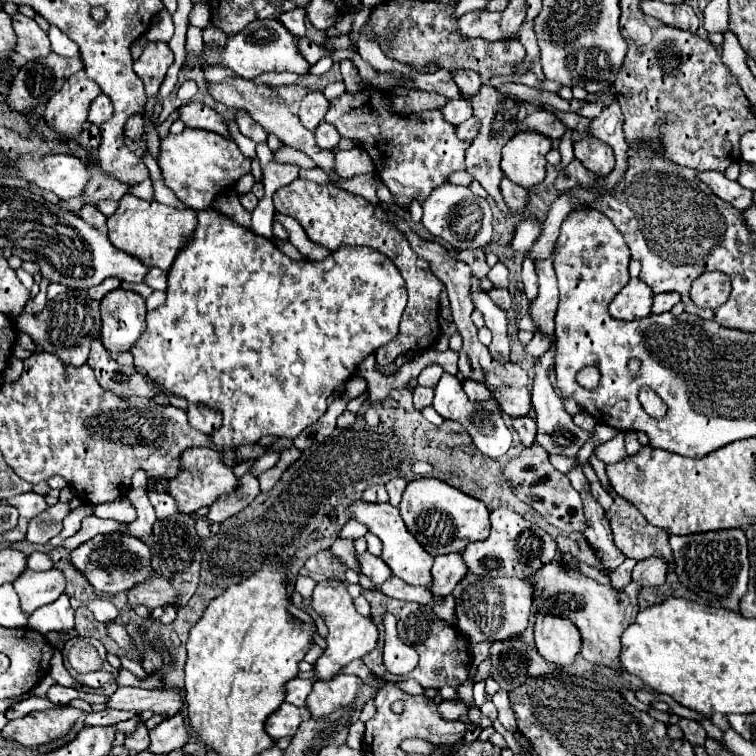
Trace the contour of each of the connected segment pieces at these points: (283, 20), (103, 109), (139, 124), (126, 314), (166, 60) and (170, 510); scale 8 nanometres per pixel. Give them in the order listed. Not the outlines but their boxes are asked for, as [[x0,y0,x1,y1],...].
[[280,8,306,36],[88,94,112,126],[124,114,144,140],[100,290,146,354],[134,42,174,96],[148,490,178,520]]

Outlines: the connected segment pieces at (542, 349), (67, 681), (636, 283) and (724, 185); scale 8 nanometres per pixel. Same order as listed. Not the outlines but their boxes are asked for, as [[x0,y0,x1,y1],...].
[[524,332,554,358],[50,650,75,687],[610,278,652,320],[698,172,752,210]]

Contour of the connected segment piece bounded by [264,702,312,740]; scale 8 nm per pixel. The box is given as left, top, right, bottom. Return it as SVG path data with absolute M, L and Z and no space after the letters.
M282 702L280 708L276 712L272 712L272 716L268 716L264 728L266 728L268 736L278 740L282 736L294 736L300 722L304 722L308 718L312 718L308 708L296 708L294 704Z

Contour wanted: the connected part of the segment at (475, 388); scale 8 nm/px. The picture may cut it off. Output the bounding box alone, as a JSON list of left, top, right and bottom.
[462,380,490,402]

